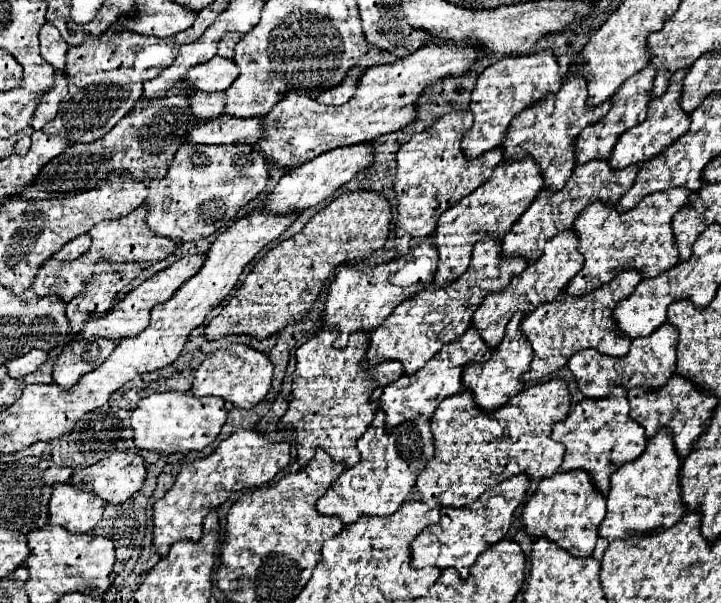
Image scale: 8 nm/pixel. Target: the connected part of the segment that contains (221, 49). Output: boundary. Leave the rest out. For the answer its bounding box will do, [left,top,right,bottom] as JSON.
[217,32,241,58]

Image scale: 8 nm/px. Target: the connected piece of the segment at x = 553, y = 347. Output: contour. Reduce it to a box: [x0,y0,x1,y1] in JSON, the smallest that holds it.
[521,270,643,382]

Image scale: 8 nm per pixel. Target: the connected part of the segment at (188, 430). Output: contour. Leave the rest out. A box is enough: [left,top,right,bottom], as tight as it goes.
[131,392,227,452]

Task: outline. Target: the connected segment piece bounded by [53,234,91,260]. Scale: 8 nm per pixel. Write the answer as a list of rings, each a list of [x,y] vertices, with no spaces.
[[[81,234],[81,236],[73,238],[69,244],[65,244],[61,250],[57,250],[53,254],[53,258],[57,258],[57,260],[73,260],[73,258],[79,258],[83,252],[87,252],[89,246],[91,246],[89,234]]]

